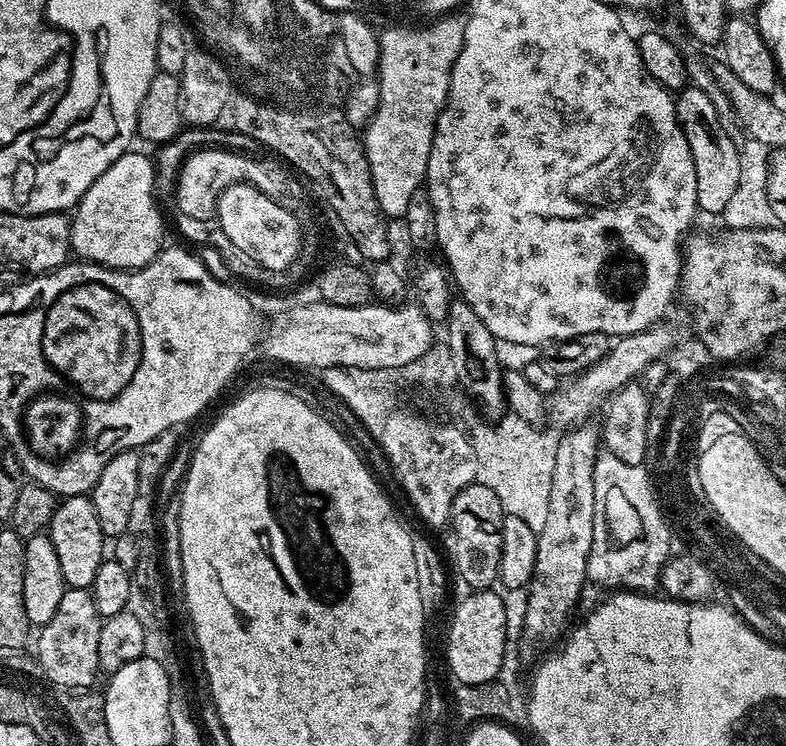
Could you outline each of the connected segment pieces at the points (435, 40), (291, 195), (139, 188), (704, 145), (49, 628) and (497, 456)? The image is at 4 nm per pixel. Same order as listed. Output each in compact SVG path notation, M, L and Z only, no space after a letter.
M454 17L453 20L444 20L437 28L425 30L422 34L379 35L380 104L371 120L368 121L367 127L364 128L362 139L372 175L374 194L378 198L378 206L384 211L385 217L403 218L406 214L406 206L410 206L410 198L414 198L414 194L421 191L425 183L436 120L448 101L448 87L454 70L454 62L462 50L460 41L464 35L464 25L464 20L456 24L456 17Z
M202 148L192 153L183 164L180 165L180 174L176 178L176 191L174 193L175 211L193 218L213 219L216 216L216 208L220 204L220 195L235 184L249 184L266 194L282 210L286 210L291 216L304 215L305 203L301 203L301 196L296 186L292 184L290 176L281 171L267 171L260 164L251 160L241 159L235 154L221 153L217 148Z
M129 150L109 166L97 180L80 203L75 205L70 223L72 225L72 252L81 261L90 264L103 264L106 268L135 270L145 268L162 251L164 240L164 220L156 209L158 197L156 191L156 166L151 155L143 156L140 152Z
M685 86L680 89L675 101L676 117L690 146L690 154L694 158L694 174L698 190L696 207L701 213L722 214L738 189L740 149L737 141L732 141L733 133L722 126L718 110L714 110L714 102L710 102L710 98L702 94L702 90Z
M65 587L54 618L39 625L40 637L37 638L34 649L43 679L48 684L57 684L61 690L88 690L93 687L96 672L101 671L98 662L98 634L101 623L102 618L98 614L98 606L94 606L91 591L86 588Z
M484 424L471 429L470 439L478 454L476 483L490 486L507 515L522 518L530 530L539 534L546 523L546 514L550 514L550 486L554 482L557 437L547 436L536 426L523 430L524 433L515 432L512 428L488 429Z

